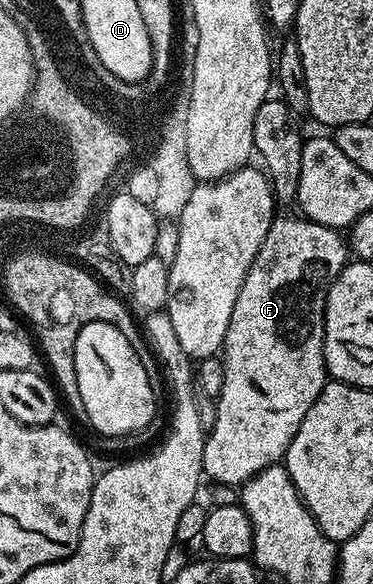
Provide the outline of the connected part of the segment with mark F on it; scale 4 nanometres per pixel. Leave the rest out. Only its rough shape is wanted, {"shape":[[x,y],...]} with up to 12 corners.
{"shape":[[275,217],[236,296],[202,472],[281,463],[326,387],[339,231]]}

